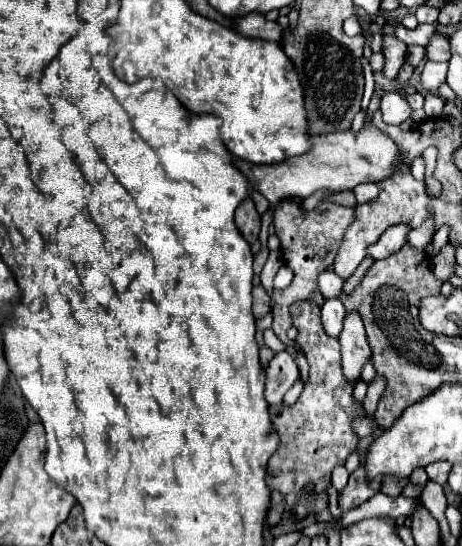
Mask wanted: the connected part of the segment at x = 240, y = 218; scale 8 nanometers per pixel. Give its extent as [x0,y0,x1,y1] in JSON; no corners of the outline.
[235,197,261,243]

